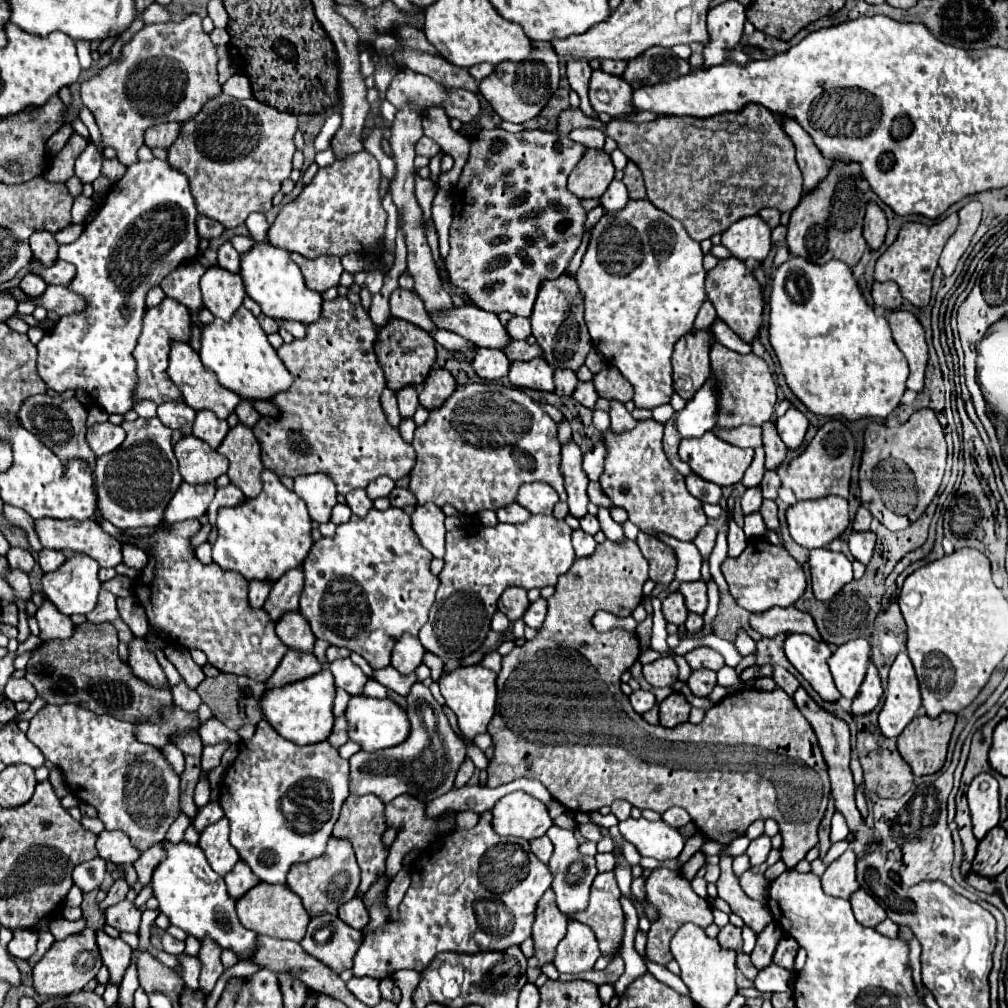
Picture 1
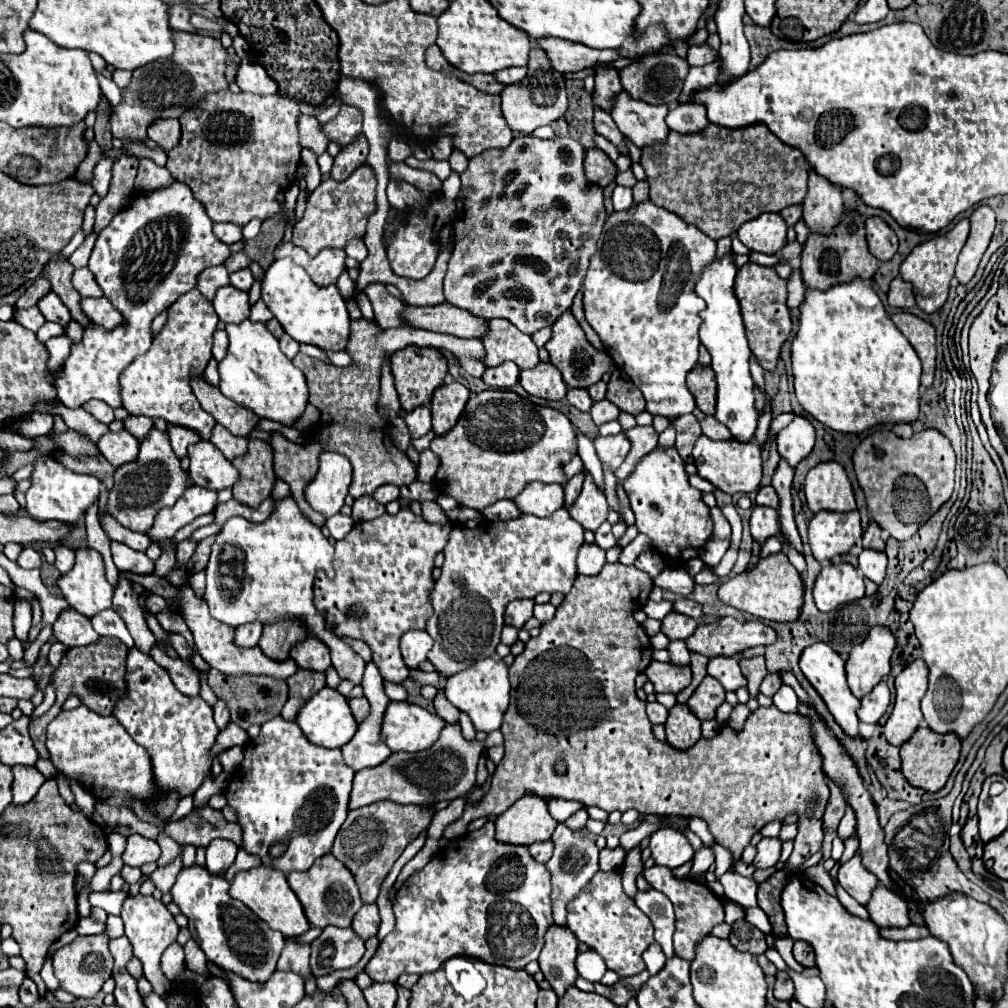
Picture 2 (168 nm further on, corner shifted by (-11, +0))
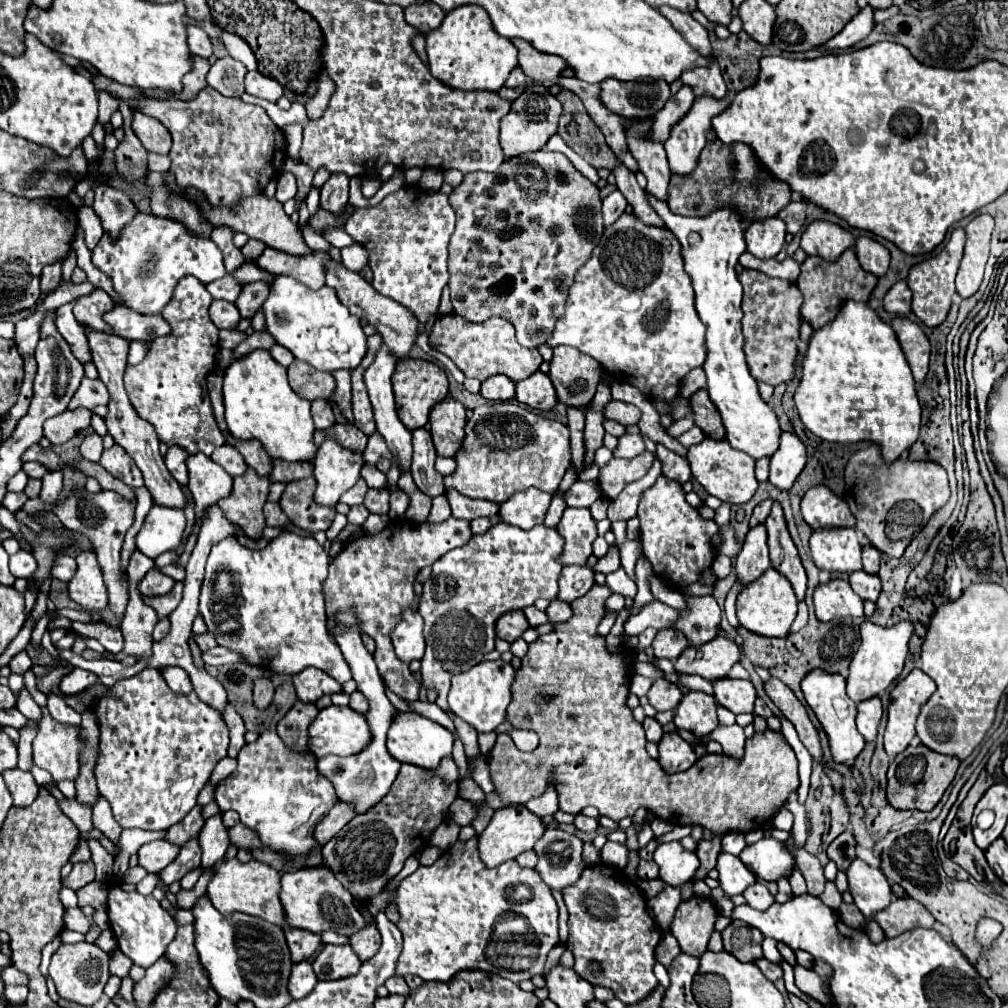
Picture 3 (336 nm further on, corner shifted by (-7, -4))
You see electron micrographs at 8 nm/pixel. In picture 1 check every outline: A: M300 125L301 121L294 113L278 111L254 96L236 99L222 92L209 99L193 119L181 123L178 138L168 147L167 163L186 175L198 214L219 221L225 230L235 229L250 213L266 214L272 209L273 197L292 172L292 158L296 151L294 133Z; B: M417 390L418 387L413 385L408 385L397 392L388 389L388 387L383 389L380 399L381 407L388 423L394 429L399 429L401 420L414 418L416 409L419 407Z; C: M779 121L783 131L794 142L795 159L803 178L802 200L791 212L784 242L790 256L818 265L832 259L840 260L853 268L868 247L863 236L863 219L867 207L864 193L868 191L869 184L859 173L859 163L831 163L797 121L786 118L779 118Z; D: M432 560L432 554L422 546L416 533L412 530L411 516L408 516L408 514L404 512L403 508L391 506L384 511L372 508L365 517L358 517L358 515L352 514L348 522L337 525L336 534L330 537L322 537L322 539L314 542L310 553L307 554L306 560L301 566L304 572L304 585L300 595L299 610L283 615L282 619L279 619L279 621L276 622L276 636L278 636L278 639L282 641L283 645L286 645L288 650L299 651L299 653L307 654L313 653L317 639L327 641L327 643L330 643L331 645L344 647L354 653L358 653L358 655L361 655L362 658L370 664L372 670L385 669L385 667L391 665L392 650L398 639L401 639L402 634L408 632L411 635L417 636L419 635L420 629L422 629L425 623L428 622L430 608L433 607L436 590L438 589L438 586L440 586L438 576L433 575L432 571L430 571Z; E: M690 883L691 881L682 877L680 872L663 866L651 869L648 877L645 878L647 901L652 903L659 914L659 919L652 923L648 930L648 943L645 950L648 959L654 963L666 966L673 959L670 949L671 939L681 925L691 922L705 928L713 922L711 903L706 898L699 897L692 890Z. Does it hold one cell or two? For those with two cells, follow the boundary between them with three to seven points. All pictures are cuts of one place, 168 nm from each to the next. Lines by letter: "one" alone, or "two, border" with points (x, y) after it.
A: one
B: two, border (396, 392), (396, 405), (401, 419)
C: two, border (833, 164), (829, 168), (827, 175), (817, 186), (803, 195)
D: two, border (299, 609), (299, 612), (308, 623), (311, 632), (317, 638)
E: one

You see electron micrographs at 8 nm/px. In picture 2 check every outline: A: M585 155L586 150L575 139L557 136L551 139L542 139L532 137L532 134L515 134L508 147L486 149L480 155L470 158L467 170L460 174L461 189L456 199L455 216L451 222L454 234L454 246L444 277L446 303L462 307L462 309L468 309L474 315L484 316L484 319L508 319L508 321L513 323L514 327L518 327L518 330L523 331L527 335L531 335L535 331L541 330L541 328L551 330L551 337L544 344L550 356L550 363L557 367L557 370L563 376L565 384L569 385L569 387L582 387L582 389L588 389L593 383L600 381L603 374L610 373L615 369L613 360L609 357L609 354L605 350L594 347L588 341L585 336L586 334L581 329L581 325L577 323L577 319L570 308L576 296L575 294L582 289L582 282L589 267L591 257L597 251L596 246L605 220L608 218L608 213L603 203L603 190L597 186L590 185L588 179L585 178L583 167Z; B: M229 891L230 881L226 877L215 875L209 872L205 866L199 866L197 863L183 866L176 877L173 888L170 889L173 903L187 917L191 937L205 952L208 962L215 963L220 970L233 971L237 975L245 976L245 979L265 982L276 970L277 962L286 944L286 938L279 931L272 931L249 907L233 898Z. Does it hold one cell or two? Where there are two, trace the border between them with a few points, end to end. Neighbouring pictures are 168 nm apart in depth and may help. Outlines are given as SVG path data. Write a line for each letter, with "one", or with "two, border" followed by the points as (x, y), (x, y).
A: two, border (570, 308), (567, 308), (552, 323), (549, 329)
B: one

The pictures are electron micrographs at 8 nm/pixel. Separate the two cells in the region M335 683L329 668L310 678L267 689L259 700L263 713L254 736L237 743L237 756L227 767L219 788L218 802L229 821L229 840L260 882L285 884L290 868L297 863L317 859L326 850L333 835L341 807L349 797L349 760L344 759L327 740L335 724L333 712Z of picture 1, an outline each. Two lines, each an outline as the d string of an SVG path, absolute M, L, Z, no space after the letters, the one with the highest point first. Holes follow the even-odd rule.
M321 668L310 678L281 688L267 689L259 700L259 708L272 728L292 743L300 746L321 743L330 737L335 724L333 708L336 688L329 668Z
M261 719L254 736L237 743L236 759L227 767L219 788L217 803L229 821L229 840L239 860L247 863L260 882L285 884L294 864L323 855L341 807L349 797L349 782L349 760L340 756L328 740L300 746L279 735L267 719Z

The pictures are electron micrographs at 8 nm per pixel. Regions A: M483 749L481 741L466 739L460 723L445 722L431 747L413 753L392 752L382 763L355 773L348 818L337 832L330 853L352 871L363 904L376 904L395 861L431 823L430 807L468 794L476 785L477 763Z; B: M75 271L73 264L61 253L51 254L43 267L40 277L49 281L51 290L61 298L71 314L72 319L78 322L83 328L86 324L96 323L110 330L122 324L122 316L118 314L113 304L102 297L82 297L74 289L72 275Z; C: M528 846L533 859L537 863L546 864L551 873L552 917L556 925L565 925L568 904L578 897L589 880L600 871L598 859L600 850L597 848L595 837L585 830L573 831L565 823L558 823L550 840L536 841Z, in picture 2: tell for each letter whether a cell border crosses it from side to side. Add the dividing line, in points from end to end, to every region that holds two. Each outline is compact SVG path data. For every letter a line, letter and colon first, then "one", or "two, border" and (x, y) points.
A: two, border (429, 807), (425, 804), (401, 804), (385, 799), (364, 804), (350, 810)
B: two, border (82, 297), (79, 300), (80, 310), (92, 322)
C: two, border (551, 840), (553, 844), (552, 855), (546, 861), (546, 864)

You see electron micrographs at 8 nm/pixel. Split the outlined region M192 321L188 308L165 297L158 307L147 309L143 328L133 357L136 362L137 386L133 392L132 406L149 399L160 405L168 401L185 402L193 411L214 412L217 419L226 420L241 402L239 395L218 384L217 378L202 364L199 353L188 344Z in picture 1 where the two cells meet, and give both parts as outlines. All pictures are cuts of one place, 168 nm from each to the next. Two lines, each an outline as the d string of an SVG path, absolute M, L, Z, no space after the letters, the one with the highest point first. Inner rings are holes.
M165 297L158 307L147 309L143 317L143 328L138 338L133 357L136 362L137 386L133 392L132 406L149 399L160 405L168 401L184 402L182 392L170 380L167 369L169 366L169 354L173 342L188 344L192 329L192 321L188 308L182 303Z
M178 341L171 344L167 373L170 380L182 392L184 402L192 407L193 411L212 411L215 418L226 420L228 415L235 412L236 406L241 402L239 395L218 384L217 378L202 364L199 353L189 344Z

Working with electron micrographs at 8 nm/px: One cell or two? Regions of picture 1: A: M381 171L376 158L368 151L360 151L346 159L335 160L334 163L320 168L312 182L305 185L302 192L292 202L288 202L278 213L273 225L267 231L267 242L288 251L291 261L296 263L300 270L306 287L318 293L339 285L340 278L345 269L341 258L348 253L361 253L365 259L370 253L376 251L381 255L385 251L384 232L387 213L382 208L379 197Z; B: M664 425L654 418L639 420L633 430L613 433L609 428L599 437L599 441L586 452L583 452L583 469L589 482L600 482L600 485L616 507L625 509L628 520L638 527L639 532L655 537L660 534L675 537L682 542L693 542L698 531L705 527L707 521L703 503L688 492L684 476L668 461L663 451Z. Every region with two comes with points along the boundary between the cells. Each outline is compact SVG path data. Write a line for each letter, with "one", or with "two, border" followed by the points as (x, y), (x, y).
A: two, border (289, 252), (298, 252), (306, 258), (316, 258), (322, 254), (333, 254), (340, 258)
B: two, border (601, 436), (606, 447), (606, 455), (603, 471), (598, 477), (599, 481)

